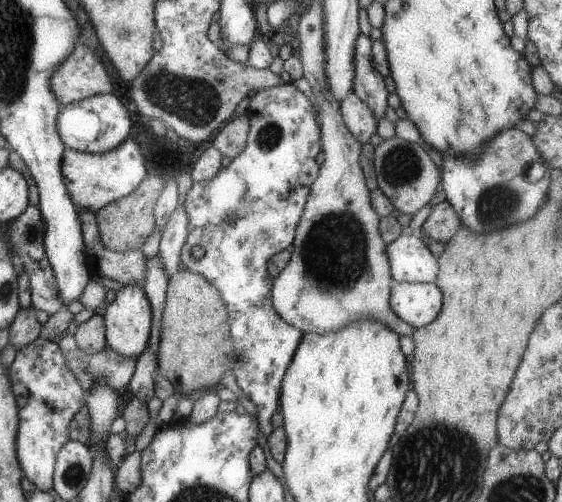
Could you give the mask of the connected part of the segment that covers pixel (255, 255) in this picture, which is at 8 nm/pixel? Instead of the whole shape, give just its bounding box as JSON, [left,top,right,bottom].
[179,83,320,437]

